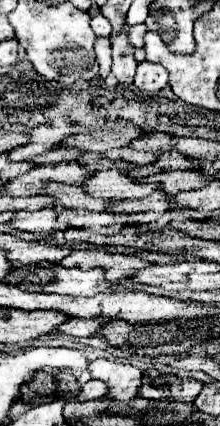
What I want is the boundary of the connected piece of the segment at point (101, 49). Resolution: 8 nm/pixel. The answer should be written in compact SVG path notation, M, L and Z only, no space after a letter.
M98 38L94 50L96 50L98 64L100 64L100 80L106 80L108 76L102 76L102 74L108 74L108 70L110 70L110 66L112 66L112 58L110 58L110 40L108 40L108 38Z

